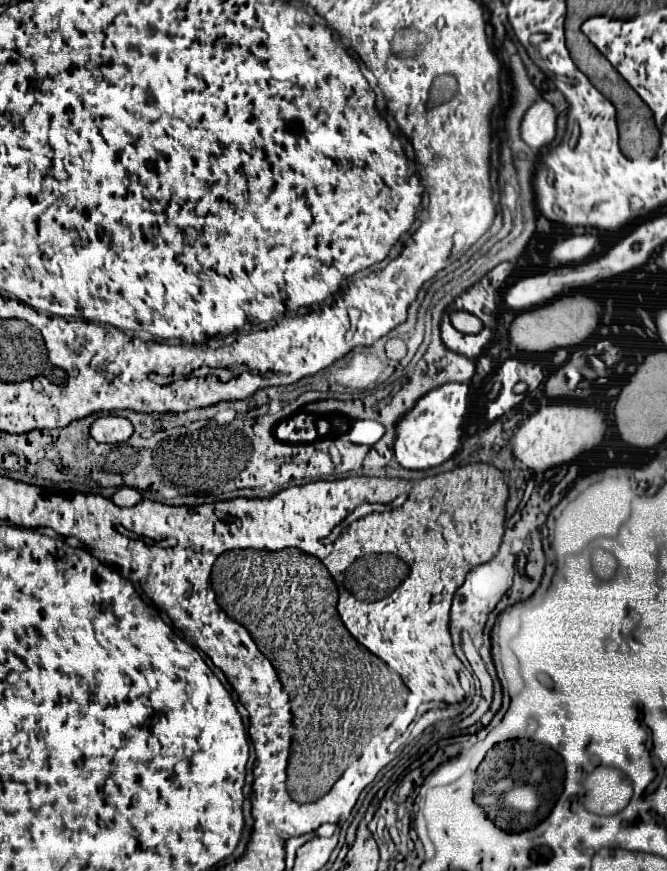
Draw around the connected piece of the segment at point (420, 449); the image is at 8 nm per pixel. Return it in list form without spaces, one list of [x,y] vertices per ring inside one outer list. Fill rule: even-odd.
[[[447,382],[439,388],[429,390],[415,402],[411,410],[405,412],[405,416],[395,424],[395,442],[393,442],[395,458],[403,468],[409,470],[435,468],[455,454],[463,434],[461,424],[467,412],[467,396],[469,396],[467,384]]]

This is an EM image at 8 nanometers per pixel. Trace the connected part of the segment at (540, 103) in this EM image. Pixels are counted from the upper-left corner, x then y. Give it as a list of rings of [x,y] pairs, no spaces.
[[[535,100],[519,124],[521,140],[531,148],[543,148],[555,138],[555,110],[545,100]]]

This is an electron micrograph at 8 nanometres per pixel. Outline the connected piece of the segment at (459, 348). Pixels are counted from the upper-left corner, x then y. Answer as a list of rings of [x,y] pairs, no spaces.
[[[485,326],[475,336],[457,336],[457,340],[455,338],[447,338],[447,340],[443,340],[443,344],[451,352],[457,352],[457,354],[467,356],[467,358],[475,358],[475,356],[481,354],[481,350],[485,348],[485,344],[489,344],[491,338],[493,338],[493,326]]]

